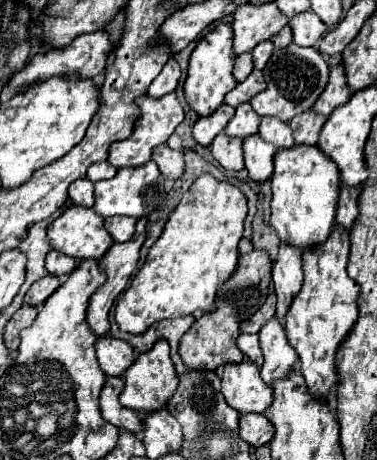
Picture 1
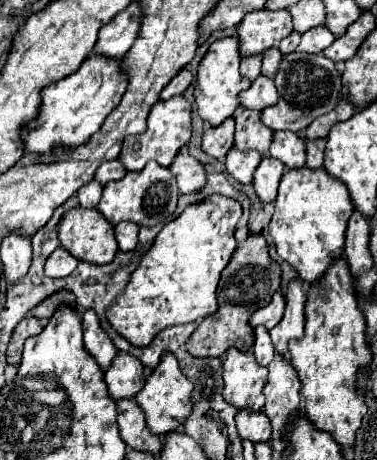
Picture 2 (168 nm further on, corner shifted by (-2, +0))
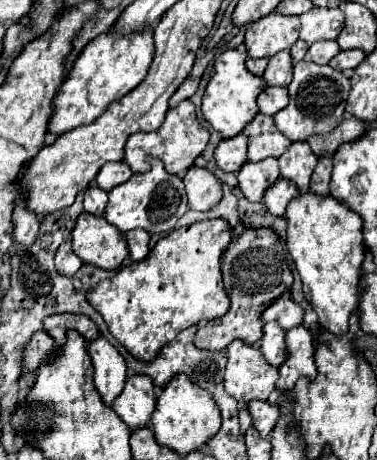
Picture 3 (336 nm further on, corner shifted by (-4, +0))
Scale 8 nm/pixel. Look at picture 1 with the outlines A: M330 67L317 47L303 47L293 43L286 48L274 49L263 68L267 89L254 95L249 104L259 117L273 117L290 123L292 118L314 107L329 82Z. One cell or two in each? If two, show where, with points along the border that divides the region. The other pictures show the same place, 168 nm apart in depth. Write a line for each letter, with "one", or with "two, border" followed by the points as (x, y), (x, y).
A: one

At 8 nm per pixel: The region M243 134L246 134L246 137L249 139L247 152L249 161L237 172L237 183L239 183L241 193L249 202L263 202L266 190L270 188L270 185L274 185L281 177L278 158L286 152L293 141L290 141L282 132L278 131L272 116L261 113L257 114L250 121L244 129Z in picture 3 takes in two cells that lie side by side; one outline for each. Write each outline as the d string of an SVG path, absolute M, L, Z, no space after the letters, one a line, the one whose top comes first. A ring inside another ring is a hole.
M257 114L243 131L249 139L247 157L250 162L261 162L265 158L280 158L293 141L278 131L274 118Z
M265 158L261 162L246 162L237 172L237 183L249 202L263 202L264 193L281 177L277 158Z

